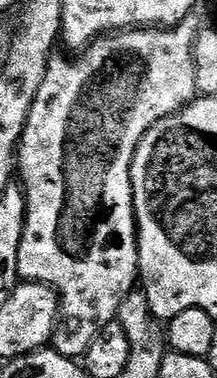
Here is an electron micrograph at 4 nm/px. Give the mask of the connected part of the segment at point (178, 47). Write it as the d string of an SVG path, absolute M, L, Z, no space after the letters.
M185 19L179 25L171 27L133 27L123 31L113 31L92 42L79 54L77 61L68 57L53 55L48 59L46 75L42 79L42 87L38 87L38 95L30 107L30 115L26 119L26 127L20 136L18 146L18 177L22 182L24 198L28 201L26 223L22 243L18 247L18 275L20 281L37 281L55 289L60 298L60 319L56 322L56 330L50 345L63 355L73 359L83 358L84 353L94 343L98 331L120 316L122 303L137 288L140 275L140 252L136 242L136 212L134 211L134 195L132 194L132 160L136 154L138 143L162 119L174 115L179 109L185 109L198 96L198 75L196 74L196 35L198 25L192 19Z

